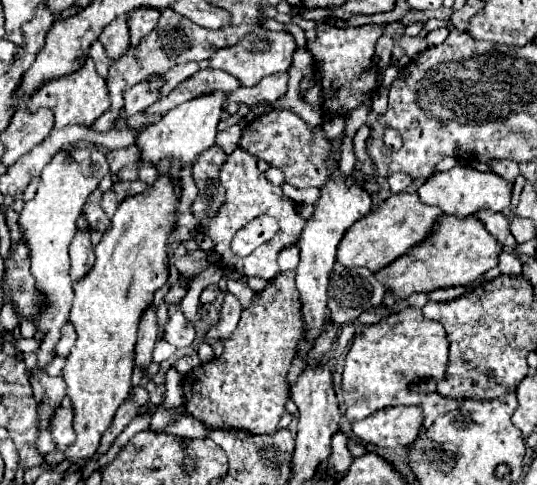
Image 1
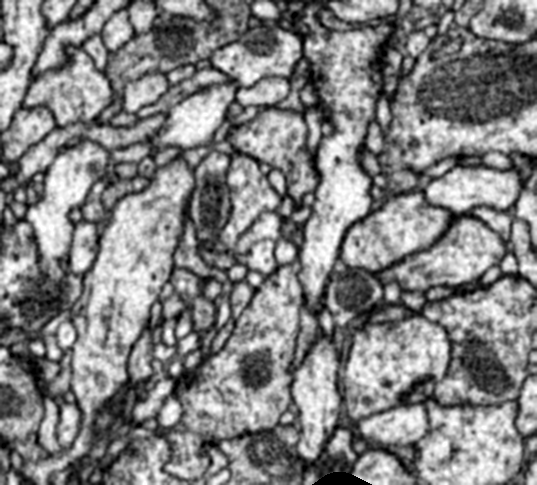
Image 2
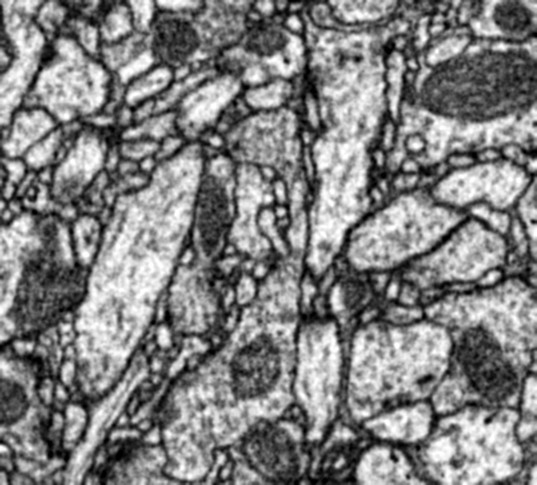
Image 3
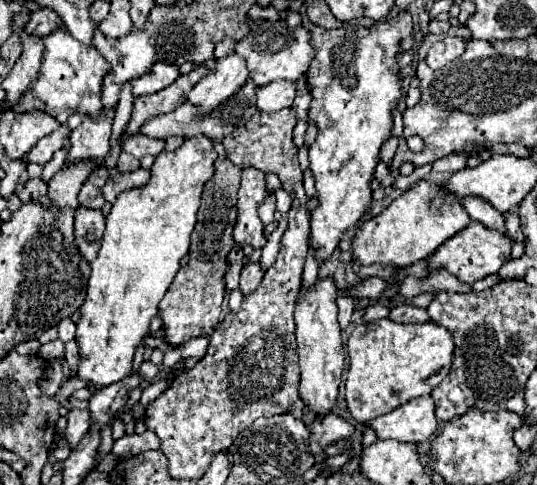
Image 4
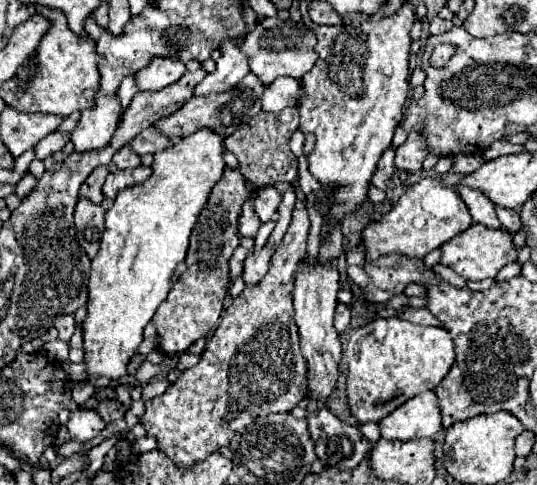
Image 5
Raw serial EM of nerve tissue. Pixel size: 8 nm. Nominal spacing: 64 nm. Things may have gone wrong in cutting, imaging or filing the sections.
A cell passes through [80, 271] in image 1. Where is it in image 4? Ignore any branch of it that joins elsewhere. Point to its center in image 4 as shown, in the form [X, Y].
[90, 224]

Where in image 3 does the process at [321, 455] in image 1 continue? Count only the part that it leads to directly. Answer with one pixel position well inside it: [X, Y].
[317, 386]

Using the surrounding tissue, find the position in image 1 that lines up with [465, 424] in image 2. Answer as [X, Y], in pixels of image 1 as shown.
[465, 424]

